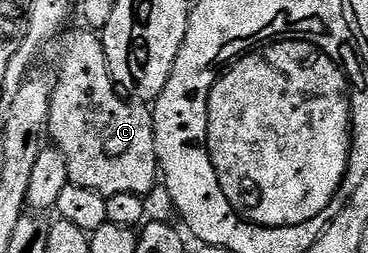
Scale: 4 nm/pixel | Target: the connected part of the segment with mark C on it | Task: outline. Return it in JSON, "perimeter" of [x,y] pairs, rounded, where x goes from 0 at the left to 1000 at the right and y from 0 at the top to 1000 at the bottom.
{"perimeter":[[[217,107],[207,130],[177,130],[160,292],[144,304],[128,526],[149,553],[147,585],[177,613],[188,719],[242,739],[288,783],[342,763],[394,771],[424,731],[435,680],[413,435],[329,379],[302,308],[280,150],[266,126]]]}

